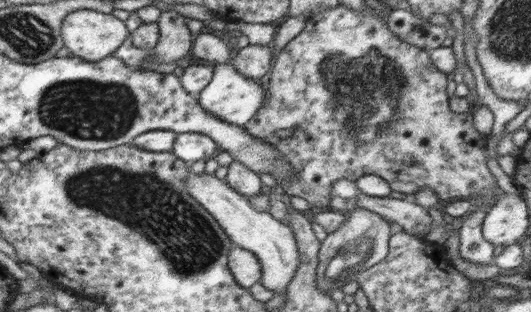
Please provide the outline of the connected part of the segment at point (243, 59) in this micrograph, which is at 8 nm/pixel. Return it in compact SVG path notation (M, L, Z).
M249 45L240 49L231 64L244 76L259 80L274 65L272 51L267 46Z

